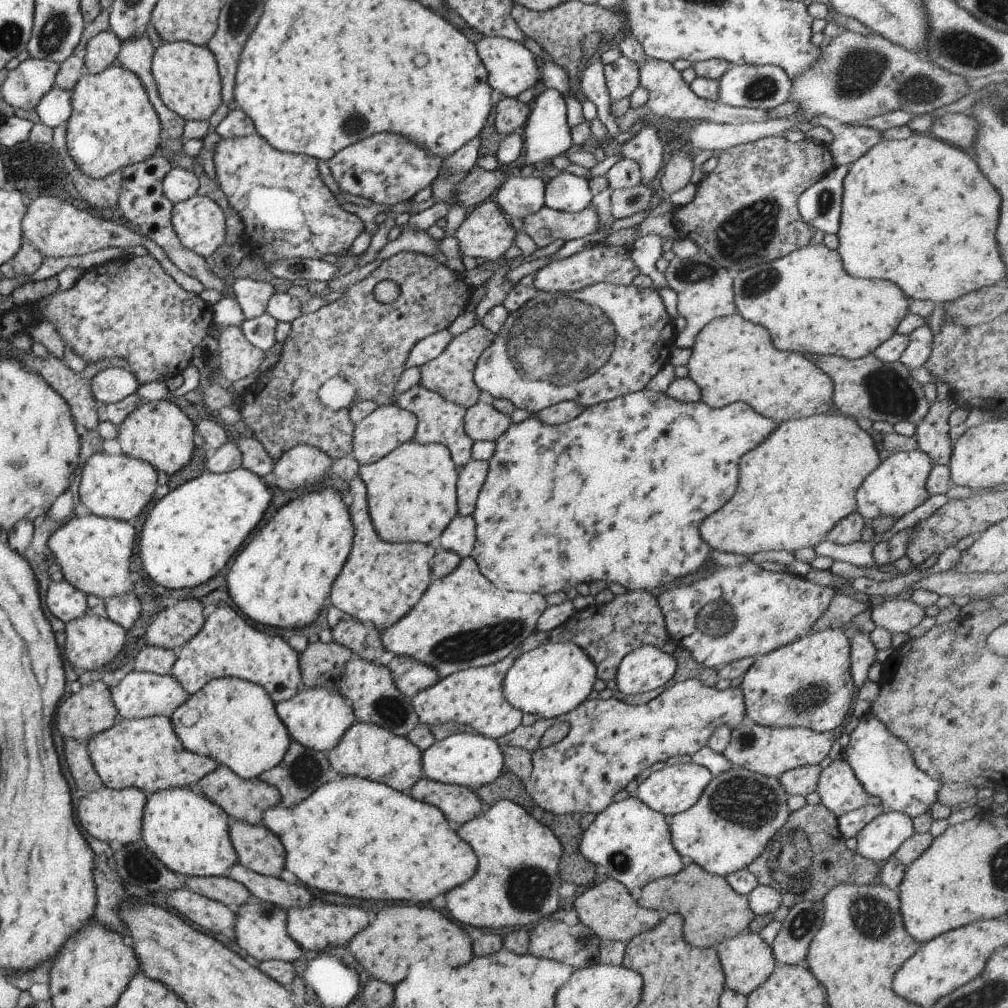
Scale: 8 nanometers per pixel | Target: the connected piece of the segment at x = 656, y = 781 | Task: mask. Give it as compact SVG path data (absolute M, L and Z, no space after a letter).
M697 763L671 765L665 767L665 769L650 773L643 782L638 784L635 796L652 811L670 818L674 814L683 812L693 806L699 800L701 791L712 778L711 772Z

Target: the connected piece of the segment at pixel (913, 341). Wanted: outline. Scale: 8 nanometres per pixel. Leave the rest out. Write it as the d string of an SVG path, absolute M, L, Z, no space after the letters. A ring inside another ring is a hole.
M925 324L908 334L907 348L898 358L908 369L921 368L930 357L934 334Z

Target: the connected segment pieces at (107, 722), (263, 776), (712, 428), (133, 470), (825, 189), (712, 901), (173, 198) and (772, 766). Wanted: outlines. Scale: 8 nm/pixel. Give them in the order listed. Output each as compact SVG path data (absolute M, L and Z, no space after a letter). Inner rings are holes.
M93 681L81 686L78 692L69 694L61 702L55 714L55 728L64 738L88 741L101 731L111 728L118 718L116 706L111 700L110 690L102 681Z
M291 740L282 761L271 770L262 772L257 778L268 785L274 786L279 791L281 797L279 805L285 804L287 808L291 808L291 804L295 804L297 800L307 798L313 790L317 790L319 786L323 786L323 784L331 782L333 778L337 778L337 774L328 763L325 752L311 750ZM305 782L307 782L307 788L305 788Z
M644 389L614 398L609 402L585 407L581 414L567 422L548 425L531 415L521 422L511 423L495 440L491 458L488 460L488 471L479 489L473 518L475 518L475 542L471 556L475 558L481 574L499 590L527 592L527 594L551 594L566 590L573 593L575 586L581 582L605 582L621 584L627 591L655 590L675 585L679 578L704 568L713 566L709 562L711 548L699 538L699 524L703 518L719 510L737 490L737 462L739 458L759 446L759 442L773 432L775 422L759 416L747 404L735 402L725 408L709 408L704 402L686 403L675 400L665 393Z
M98 452L91 456L81 468L81 480L77 484L81 504L91 515L118 521L133 520L153 504L157 485L157 471L145 461L125 454L109 455Z
M834 165L797 199L800 217L825 235L835 235L838 231L842 180L846 172L846 166Z
M686 862L672 877L663 877L645 885L640 895L637 904L641 907L656 910L659 914L681 915L684 918L684 939L691 946L701 948L715 946L743 931L748 932L747 926L756 915L749 908L747 897L731 889L725 877L709 874L691 862Z
M172 166L169 172L162 178L163 194L173 205L197 194L196 190L198 188L198 178L189 169Z
M744 716L742 725L731 729L730 739L721 755L732 766L741 767L766 777L778 777L789 769L819 764L827 756L835 740L833 731L818 733L805 727L766 727Z

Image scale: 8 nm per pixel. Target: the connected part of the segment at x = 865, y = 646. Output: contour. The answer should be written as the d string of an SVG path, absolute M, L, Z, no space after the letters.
M857 632L849 634L850 640L850 675L854 686L861 688L867 680L869 666L875 662L876 648L871 644L869 635Z

